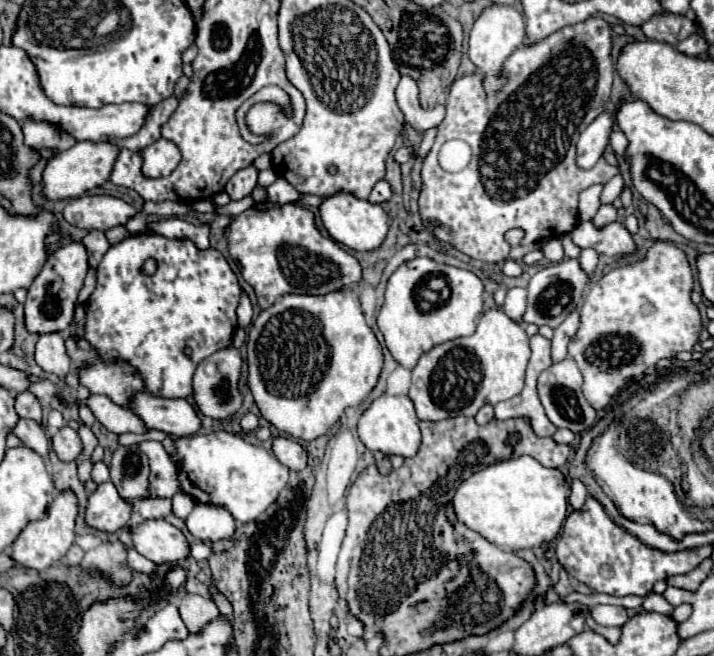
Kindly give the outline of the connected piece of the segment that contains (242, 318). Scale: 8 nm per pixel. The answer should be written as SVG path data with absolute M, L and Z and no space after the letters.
M242 294L240 304L236 308L236 314L238 314L238 326L246 328L250 324L250 320L252 320L252 302L250 302L248 294Z

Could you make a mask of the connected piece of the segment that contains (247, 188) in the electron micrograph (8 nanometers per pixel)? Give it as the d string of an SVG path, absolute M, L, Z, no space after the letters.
M248 166L246 170L236 172L224 190L230 196L230 200L242 200L250 196L252 190L256 188L256 178L258 178L258 170L254 166Z

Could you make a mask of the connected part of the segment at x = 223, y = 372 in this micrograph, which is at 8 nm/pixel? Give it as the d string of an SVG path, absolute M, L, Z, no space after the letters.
M234 346L222 348L198 364L194 372L194 400L202 414L210 418L226 418L232 416L242 406L242 396L238 392L240 366L242 366L242 358Z

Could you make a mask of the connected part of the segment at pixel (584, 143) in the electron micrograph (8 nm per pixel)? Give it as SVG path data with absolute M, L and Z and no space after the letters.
M602 112L580 136L578 140L578 166L592 168L608 146L610 132L614 126L614 116L610 112Z

